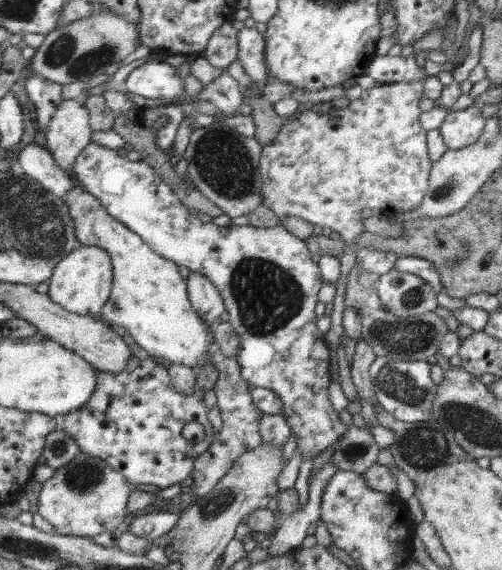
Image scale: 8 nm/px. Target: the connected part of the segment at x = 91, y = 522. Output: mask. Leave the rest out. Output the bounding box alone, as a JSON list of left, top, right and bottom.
[37,452,132,538]

